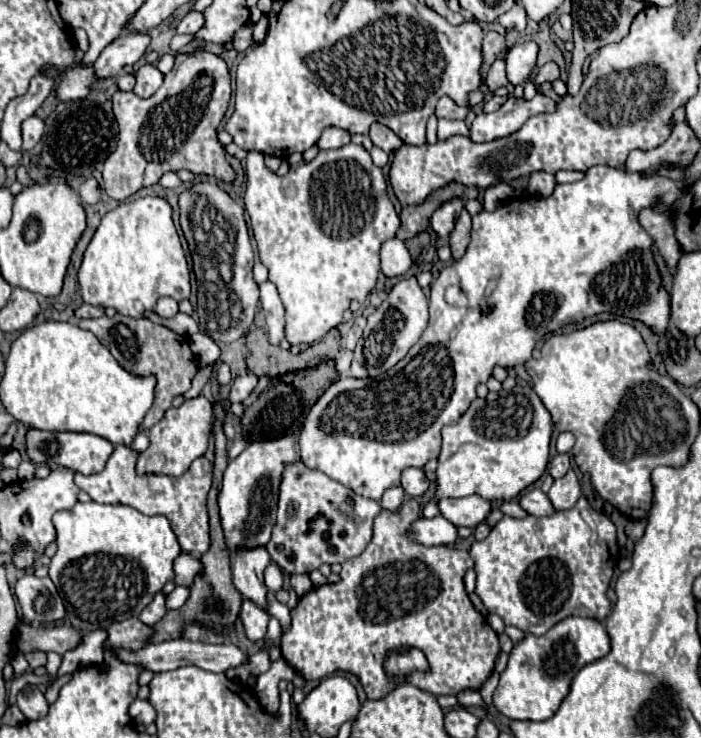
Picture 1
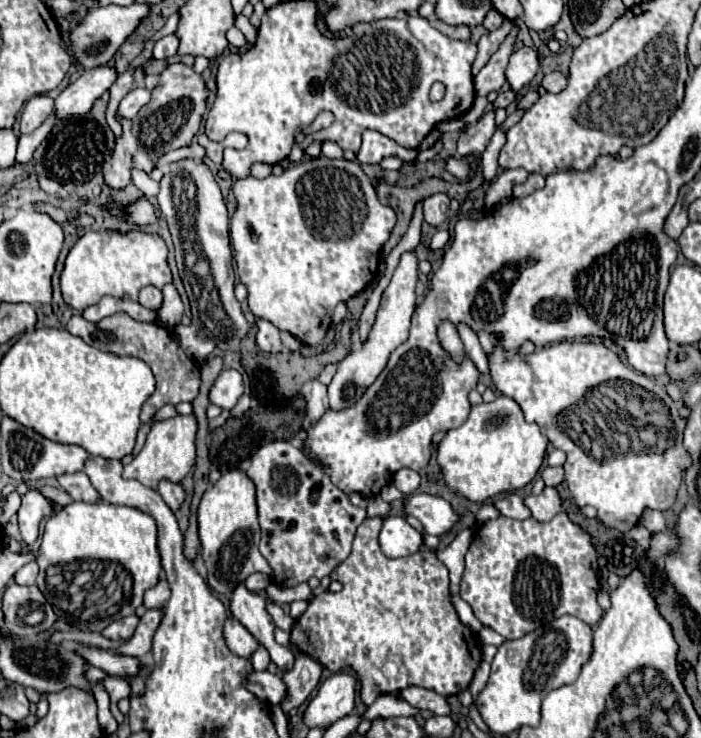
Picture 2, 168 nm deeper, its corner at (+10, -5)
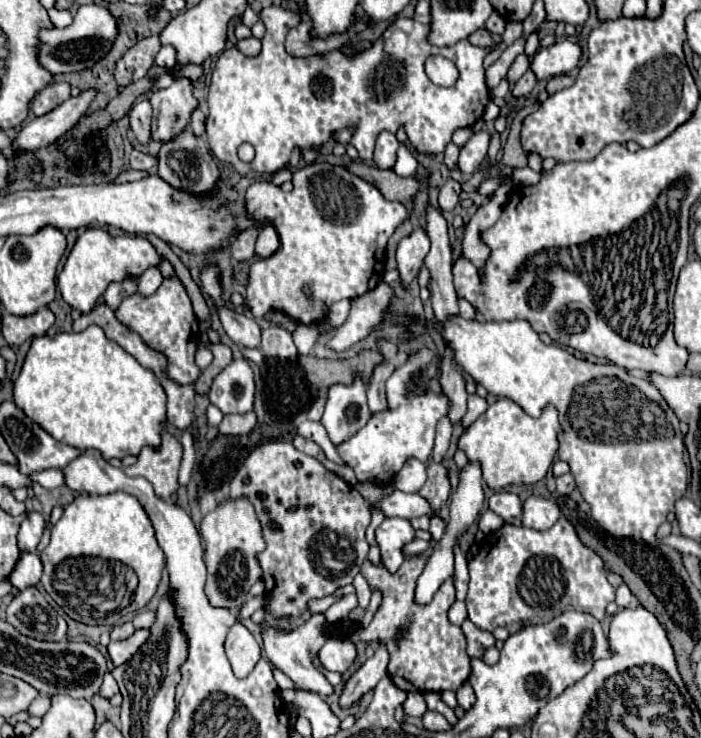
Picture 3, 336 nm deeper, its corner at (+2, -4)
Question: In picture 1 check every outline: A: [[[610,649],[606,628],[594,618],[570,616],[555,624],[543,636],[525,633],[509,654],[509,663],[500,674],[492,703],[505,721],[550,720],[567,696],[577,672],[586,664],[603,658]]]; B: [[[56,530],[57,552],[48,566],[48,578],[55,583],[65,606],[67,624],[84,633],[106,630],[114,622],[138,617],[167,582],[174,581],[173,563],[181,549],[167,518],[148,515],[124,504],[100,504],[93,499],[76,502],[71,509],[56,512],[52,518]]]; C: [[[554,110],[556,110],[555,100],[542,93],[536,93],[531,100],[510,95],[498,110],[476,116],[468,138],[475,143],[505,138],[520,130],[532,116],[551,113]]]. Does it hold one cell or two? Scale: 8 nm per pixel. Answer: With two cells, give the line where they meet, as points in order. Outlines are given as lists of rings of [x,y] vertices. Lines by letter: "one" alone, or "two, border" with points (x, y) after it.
A: one
B: one
C: one

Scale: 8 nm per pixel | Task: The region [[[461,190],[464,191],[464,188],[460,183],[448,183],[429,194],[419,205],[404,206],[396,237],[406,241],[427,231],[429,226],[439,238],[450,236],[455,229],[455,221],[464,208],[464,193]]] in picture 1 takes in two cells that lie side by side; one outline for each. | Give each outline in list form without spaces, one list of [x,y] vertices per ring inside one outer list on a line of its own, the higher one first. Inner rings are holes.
[[[448,183],[429,194],[428,198],[419,205],[404,206],[400,214],[401,226],[396,237],[401,241],[406,241],[424,230],[427,231],[432,212],[448,199],[463,197],[464,193],[461,193],[461,190],[464,191],[464,188],[460,183]]]
[[[454,197],[443,202],[430,215],[430,227],[439,238],[450,236],[455,229],[455,221],[464,208],[464,198]]]

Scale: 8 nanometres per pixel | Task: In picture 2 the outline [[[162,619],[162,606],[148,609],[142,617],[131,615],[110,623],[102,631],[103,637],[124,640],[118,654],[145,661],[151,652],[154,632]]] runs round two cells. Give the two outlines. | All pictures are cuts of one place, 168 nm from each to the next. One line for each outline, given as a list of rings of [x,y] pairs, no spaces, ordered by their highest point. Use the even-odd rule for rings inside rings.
[[[162,606],[148,609],[141,617],[141,622],[139,622],[137,630],[133,632],[133,636],[118,647],[118,654],[145,661],[151,652],[154,632],[157,631],[161,619]]]
[[[131,615],[124,619],[118,619],[110,623],[102,631],[103,637],[111,640],[129,640],[133,636],[133,632],[137,630],[137,626],[141,622],[141,617]]]

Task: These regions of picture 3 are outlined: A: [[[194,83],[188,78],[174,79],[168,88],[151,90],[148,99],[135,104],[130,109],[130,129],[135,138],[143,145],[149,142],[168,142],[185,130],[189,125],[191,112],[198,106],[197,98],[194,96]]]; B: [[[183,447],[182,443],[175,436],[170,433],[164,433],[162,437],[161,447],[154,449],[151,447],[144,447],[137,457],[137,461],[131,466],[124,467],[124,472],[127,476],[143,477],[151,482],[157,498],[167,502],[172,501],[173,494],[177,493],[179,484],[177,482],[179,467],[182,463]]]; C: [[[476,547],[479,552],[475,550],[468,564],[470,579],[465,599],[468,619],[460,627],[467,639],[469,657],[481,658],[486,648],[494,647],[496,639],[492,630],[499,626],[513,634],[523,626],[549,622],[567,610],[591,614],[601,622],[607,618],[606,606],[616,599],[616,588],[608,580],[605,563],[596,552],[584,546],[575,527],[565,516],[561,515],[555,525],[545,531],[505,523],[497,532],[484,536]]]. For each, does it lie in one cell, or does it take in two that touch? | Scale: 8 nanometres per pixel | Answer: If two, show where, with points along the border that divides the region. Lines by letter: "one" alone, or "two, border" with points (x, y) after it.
A: two, border (148, 99), (151, 109), (150, 134), (152, 140)
B: one
C: two, border (468, 619), (478, 627), (491, 632)

